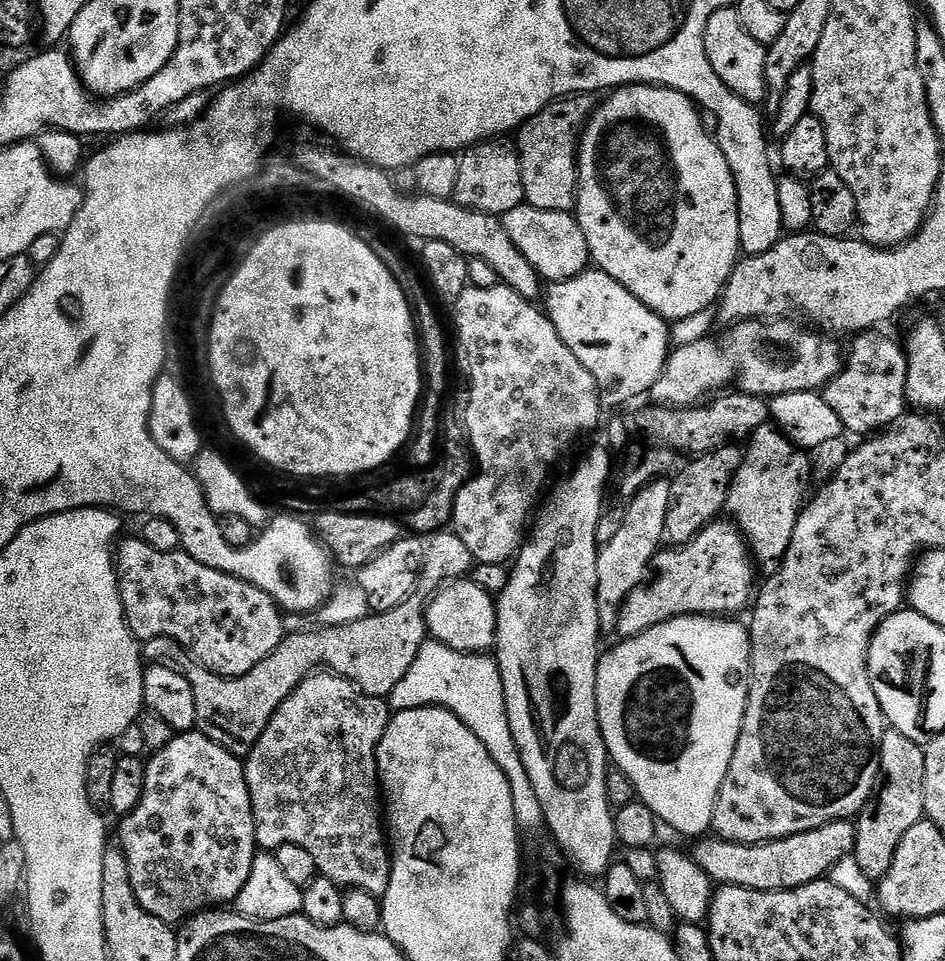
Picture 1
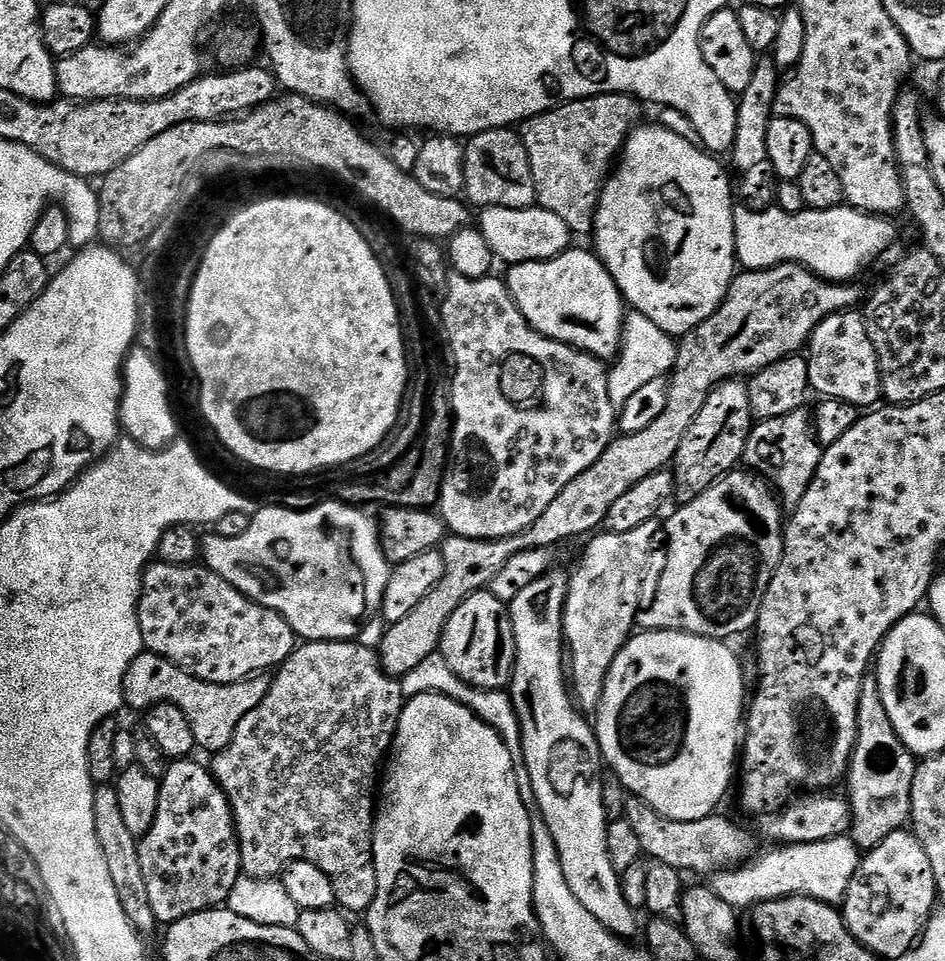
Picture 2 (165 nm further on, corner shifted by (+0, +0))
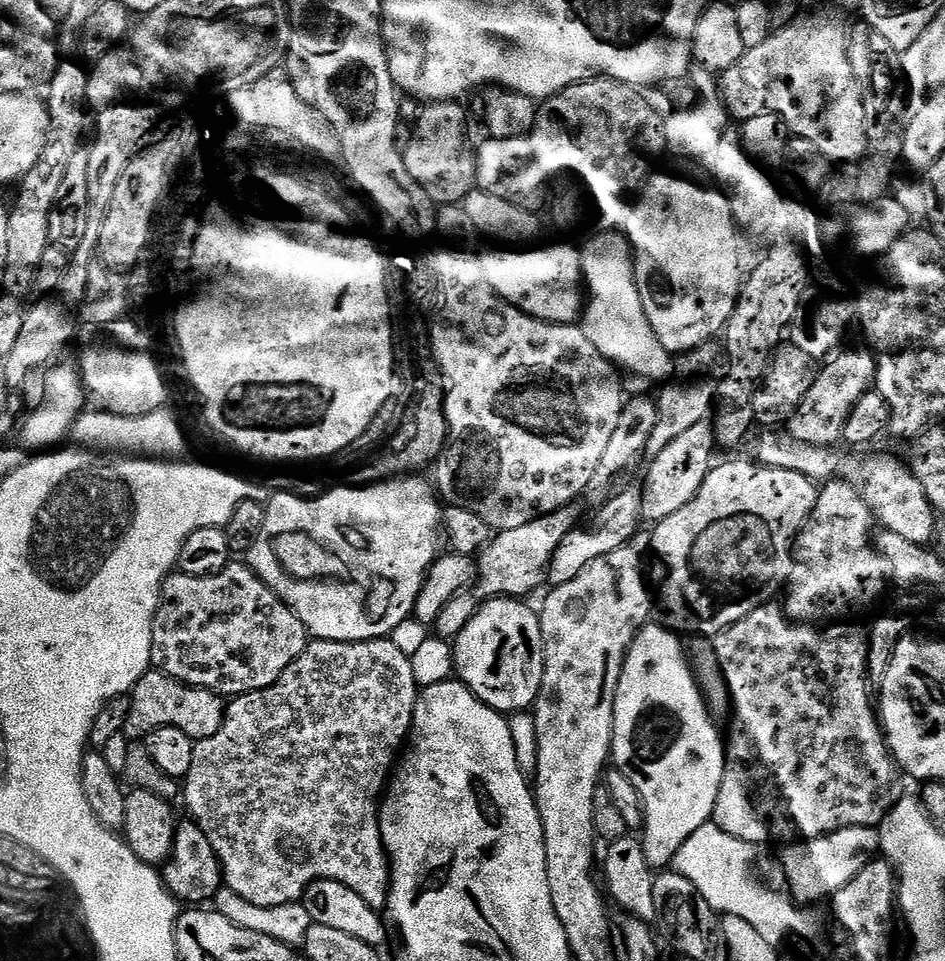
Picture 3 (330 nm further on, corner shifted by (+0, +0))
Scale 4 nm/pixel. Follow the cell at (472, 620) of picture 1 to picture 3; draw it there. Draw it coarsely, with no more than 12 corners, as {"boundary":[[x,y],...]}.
{"boundary":[[489,598],[452,644],[454,672],[501,714],[542,686],[535,607]]}

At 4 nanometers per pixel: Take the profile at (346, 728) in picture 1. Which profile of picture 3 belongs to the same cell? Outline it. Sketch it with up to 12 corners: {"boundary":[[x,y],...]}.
{"boundary":[[313,639],[182,781],[226,888],[387,909],[411,655]]}

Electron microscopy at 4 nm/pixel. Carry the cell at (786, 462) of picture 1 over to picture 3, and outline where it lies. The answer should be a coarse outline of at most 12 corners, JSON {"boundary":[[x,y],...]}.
{"boundary":[[841,351],[788,419],[791,439],[843,441],[846,418],[876,383],[871,351]]}

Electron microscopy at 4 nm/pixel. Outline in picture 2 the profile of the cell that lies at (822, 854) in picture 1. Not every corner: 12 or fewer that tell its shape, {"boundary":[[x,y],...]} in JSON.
{"boundary":[[644,801],[623,819],[649,861],[708,878],[749,863],[755,838],[713,814],[678,822]]}

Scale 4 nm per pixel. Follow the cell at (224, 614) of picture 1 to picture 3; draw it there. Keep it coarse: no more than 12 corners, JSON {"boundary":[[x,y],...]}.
{"boundary":[[247,563],[164,579],[152,662],[221,698],[308,630]]}

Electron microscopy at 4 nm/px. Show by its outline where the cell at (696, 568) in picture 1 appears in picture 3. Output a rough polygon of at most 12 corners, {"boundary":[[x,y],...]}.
{"boundary":[[728,460],[650,544],[715,638],[787,585],[818,488]]}

